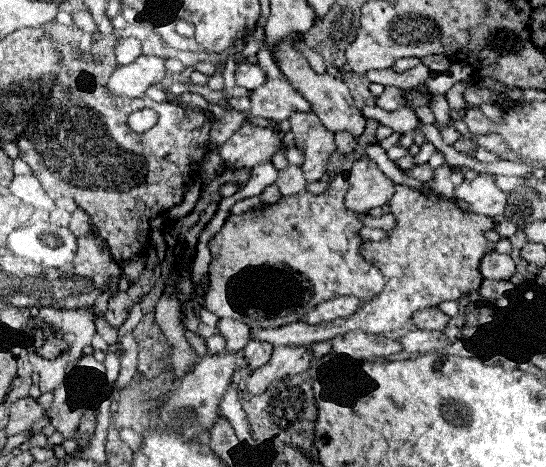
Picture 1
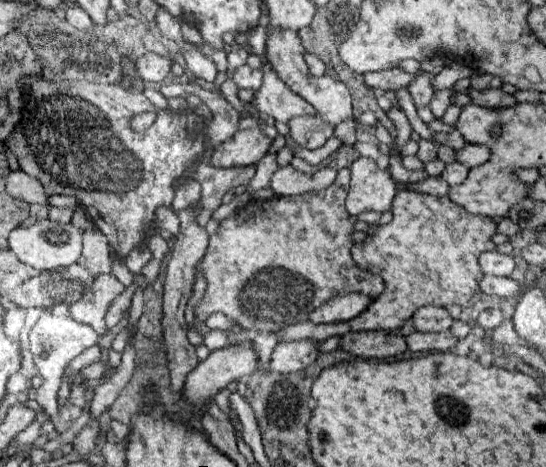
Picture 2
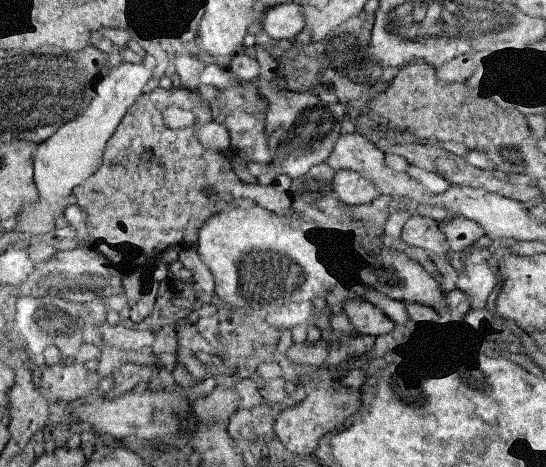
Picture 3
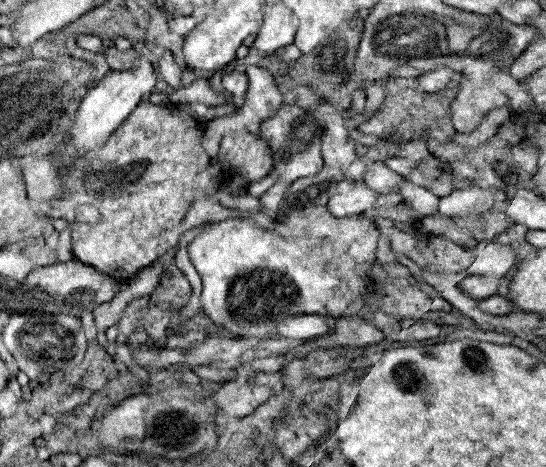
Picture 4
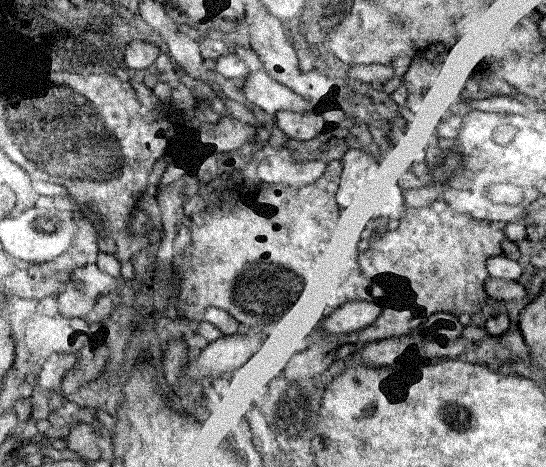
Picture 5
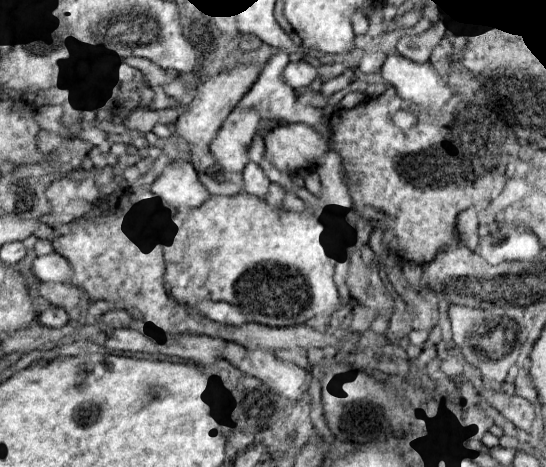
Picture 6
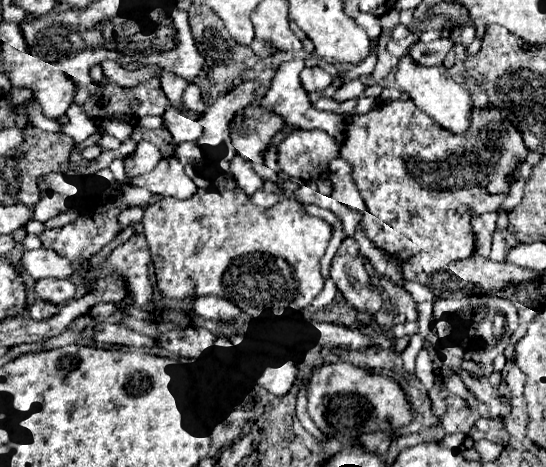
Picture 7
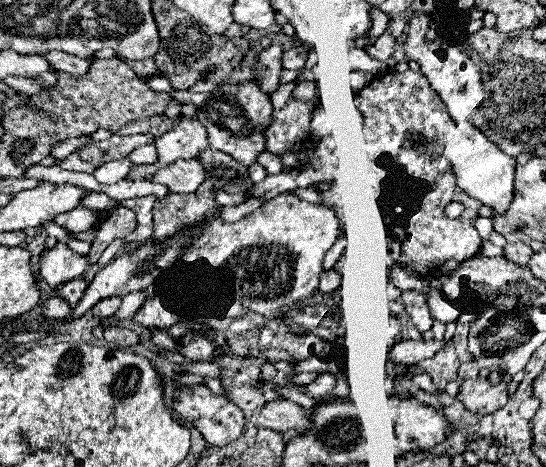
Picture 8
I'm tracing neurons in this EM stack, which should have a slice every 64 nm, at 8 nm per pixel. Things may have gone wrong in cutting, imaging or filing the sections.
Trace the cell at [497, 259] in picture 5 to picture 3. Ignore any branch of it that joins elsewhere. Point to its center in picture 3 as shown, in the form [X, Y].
[476, 281]

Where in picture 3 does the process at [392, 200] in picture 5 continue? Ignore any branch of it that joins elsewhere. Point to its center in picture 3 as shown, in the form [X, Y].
[354, 190]

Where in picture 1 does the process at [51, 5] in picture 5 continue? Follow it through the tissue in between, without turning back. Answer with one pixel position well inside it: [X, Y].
[82, 19]

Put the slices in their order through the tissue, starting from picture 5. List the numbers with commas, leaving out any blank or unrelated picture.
5, 2, 1, 6, 7, 4, 8, 3

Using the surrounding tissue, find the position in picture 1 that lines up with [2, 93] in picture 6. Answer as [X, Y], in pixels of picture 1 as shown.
[543, 93]

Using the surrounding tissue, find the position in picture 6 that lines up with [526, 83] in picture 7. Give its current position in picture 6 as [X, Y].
[512, 76]

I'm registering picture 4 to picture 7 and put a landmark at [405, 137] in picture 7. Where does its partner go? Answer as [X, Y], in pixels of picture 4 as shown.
[145, 142]

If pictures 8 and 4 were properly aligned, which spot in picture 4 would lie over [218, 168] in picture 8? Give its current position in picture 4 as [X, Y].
[313, 191]

